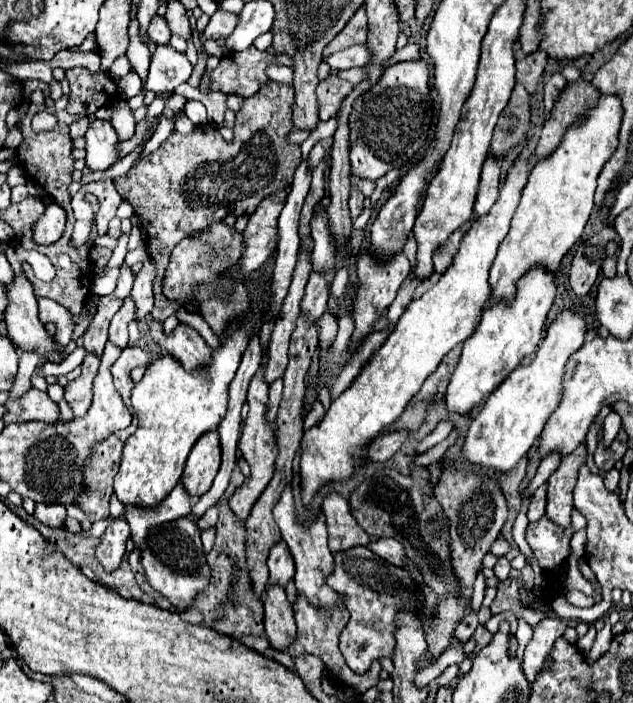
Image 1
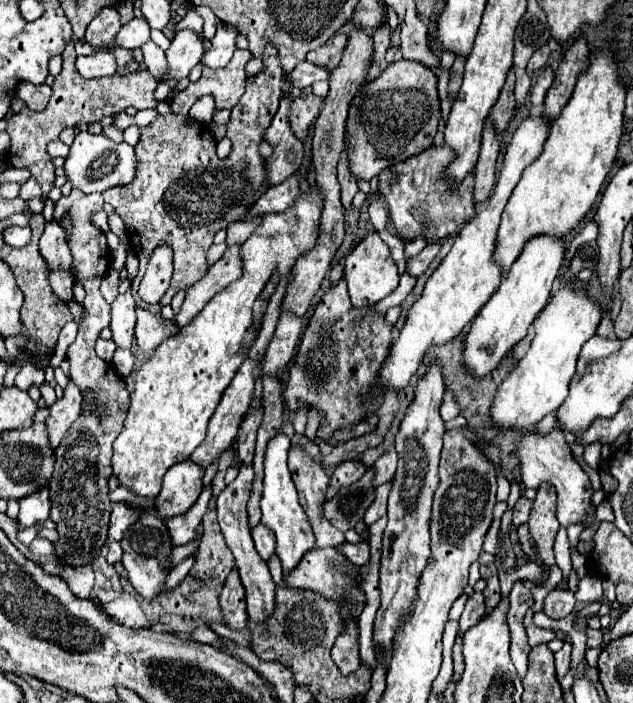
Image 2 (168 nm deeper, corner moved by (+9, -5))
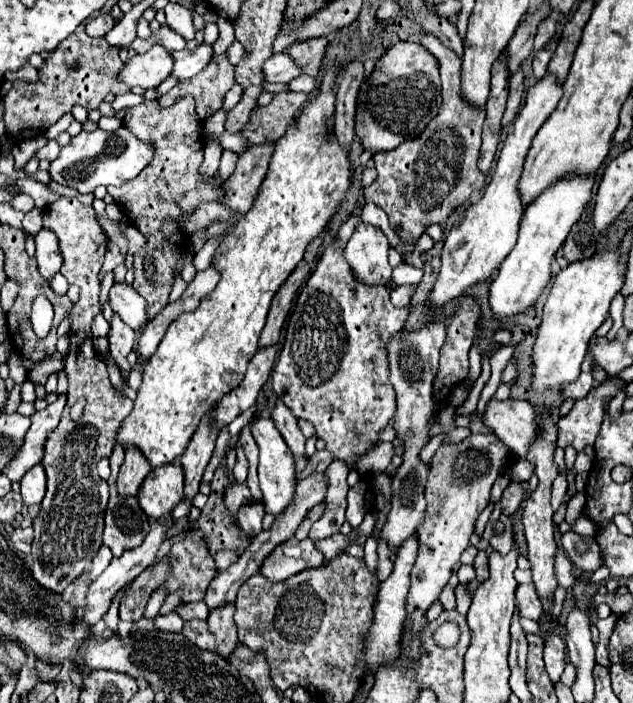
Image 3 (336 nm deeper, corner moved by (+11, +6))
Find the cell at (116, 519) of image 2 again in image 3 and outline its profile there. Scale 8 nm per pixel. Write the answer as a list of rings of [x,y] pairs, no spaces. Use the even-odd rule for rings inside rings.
[[[134,446],[126,448],[126,458],[124,464],[120,466],[120,474],[118,474],[118,488],[120,492],[124,492],[126,496],[138,494],[138,488],[142,484],[142,480],[148,476],[148,472],[152,470],[152,466],[148,464],[146,456],[140,454]]]

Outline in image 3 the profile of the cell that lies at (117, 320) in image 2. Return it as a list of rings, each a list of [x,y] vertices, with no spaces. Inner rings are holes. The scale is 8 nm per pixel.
[[[114,314],[112,322],[110,322],[110,338],[108,338],[108,342],[110,342],[110,354],[112,354],[116,366],[122,372],[124,384],[128,382],[128,374],[130,374],[130,364],[128,364],[126,356],[134,348],[134,340],[136,340],[136,332],[132,328],[128,328],[128,324],[124,324]]]

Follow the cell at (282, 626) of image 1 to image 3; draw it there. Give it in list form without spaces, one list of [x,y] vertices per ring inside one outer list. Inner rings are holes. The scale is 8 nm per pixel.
[[[232,484],[228,490],[226,490],[226,508],[236,514],[236,510],[244,504],[248,504],[252,500],[252,494],[248,490],[246,484]]]

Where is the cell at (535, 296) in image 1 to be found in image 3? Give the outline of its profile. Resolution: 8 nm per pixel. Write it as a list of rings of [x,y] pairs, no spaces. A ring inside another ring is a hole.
[[[568,174],[562,180],[554,182],[550,188],[546,188],[526,206],[520,222],[518,244],[506,256],[490,286],[490,308],[494,314],[514,316],[518,312],[526,312],[536,302],[542,288],[550,280],[550,262],[556,250],[564,244],[570,228],[582,216],[582,210],[590,200],[592,186],[594,176]]]

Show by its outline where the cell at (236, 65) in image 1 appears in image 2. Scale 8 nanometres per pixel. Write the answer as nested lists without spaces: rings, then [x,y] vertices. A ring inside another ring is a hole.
[[[238,49],[232,61],[228,63],[228,67],[222,67],[222,69],[204,67],[202,77],[196,83],[190,83],[172,101],[174,113],[188,115],[192,103],[202,95],[214,95],[216,109],[232,109],[244,93],[244,83],[248,79],[246,63],[250,59],[252,59],[250,51]]]

